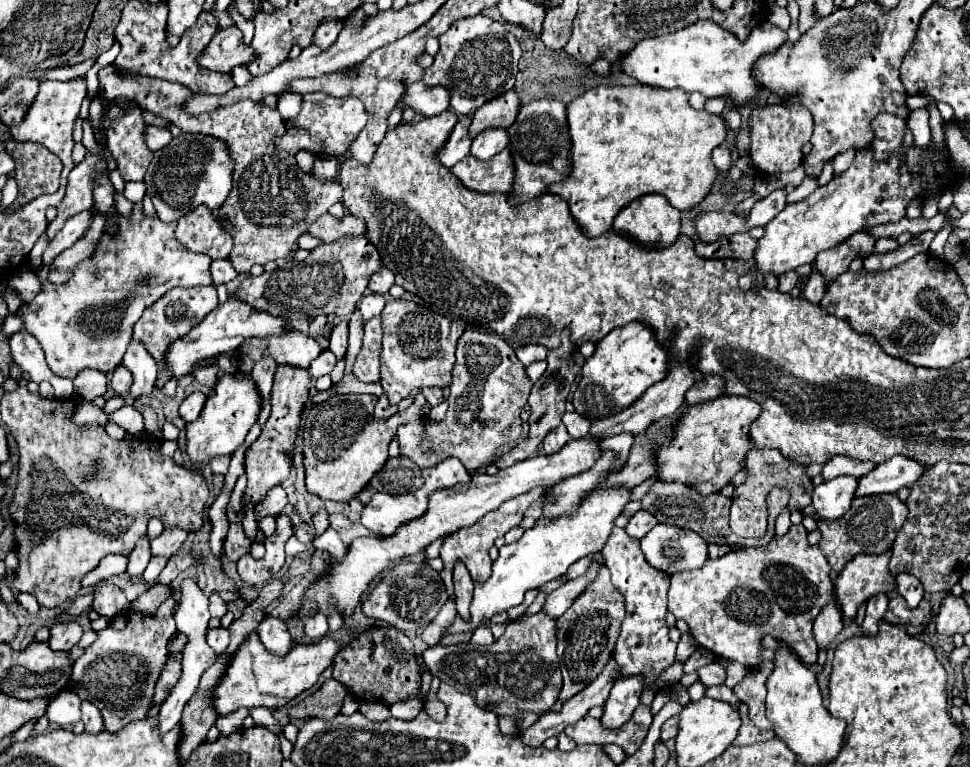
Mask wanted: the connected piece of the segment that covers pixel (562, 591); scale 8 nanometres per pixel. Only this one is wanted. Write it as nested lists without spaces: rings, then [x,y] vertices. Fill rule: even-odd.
[[[598,552],[598,554],[592,556],[590,568],[586,570],[584,576],[574,578],[574,580],[566,580],[564,586],[560,586],[558,590],[554,590],[554,592],[548,594],[546,604],[544,604],[542,610],[544,610],[546,614],[550,614],[552,618],[562,616],[562,614],[570,608],[572,600],[576,600],[576,598],[586,590],[586,586],[590,586],[590,584],[594,582],[594,578],[596,578],[596,574],[598,574],[598,568],[602,568],[602,566],[604,566],[602,552]]]

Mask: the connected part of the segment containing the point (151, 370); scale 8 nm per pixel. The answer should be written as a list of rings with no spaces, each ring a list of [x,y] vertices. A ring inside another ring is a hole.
[[[130,340],[122,364],[134,376],[134,384],[130,388],[128,398],[136,400],[140,396],[148,396],[156,384],[156,362],[140,340]]]

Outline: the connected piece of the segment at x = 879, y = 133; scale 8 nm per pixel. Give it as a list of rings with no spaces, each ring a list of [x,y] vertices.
[[[882,114],[878,120],[874,120],[874,158],[876,160],[886,160],[898,146],[902,144],[904,132],[906,132],[906,122],[900,116],[890,116]]]

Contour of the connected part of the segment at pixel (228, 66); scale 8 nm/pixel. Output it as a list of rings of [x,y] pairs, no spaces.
[[[236,26],[222,28],[210,42],[210,46],[200,54],[198,62],[208,70],[232,72],[234,66],[248,66],[256,52],[252,46],[242,42],[242,32]]]

